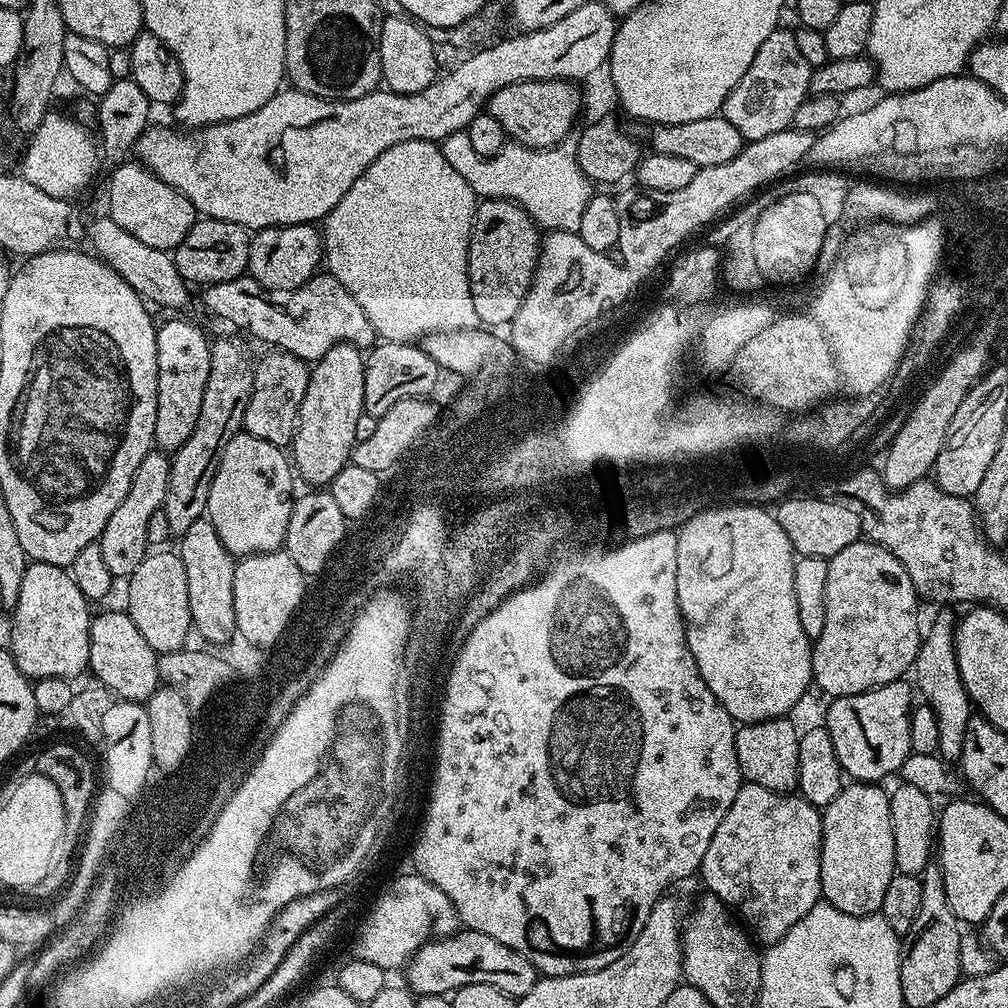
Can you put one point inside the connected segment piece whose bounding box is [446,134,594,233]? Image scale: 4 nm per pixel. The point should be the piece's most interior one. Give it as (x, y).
(547, 182)

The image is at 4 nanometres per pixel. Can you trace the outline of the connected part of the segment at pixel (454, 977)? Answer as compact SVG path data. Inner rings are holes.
M458 930L453 936L445 936L442 940L431 940L418 949L406 965L408 972L407 987L417 997L440 996L451 994L462 986L470 986L474 982L486 982L486 986L498 986L506 995L519 998L530 994L536 985L538 973L534 965L518 950L510 950L510 946L502 946L502 942L490 938L487 934L478 934L467 930Z

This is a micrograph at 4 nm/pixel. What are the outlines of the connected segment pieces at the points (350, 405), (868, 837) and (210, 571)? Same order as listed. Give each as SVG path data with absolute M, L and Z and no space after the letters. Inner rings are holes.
M339 344L334 350L326 350L321 360L311 365L312 381L308 383L306 398L302 398L300 420L296 424L296 433L290 445L290 460L295 471L308 486L331 485L334 474L342 470L352 459L352 447L355 446L358 418L364 411L364 361L365 353L352 344Z
M848 782L840 789L838 798L822 809L822 854L820 869L821 897L827 903L842 910L842 914L855 916L871 916L879 913L882 898L886 898L886 886L890 886L892 877L897 875L894 862L894 826L890 826L889 793L883 792L881 785L876 782Z
M206 518L190 525L180 537L178 555L182 558L182 566L186 566L186 586L190 593L190 614L194 632L209 645L227 645L237 635L234 618L234 570L236 560L222 546L222 538L218 538L218 530Z

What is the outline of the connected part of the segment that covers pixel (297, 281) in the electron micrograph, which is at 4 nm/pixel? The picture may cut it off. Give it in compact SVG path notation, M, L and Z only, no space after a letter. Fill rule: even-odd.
M310 224L262 228L251 237L247 275L269 290L294 290L317 275L322 264L322 232Z

